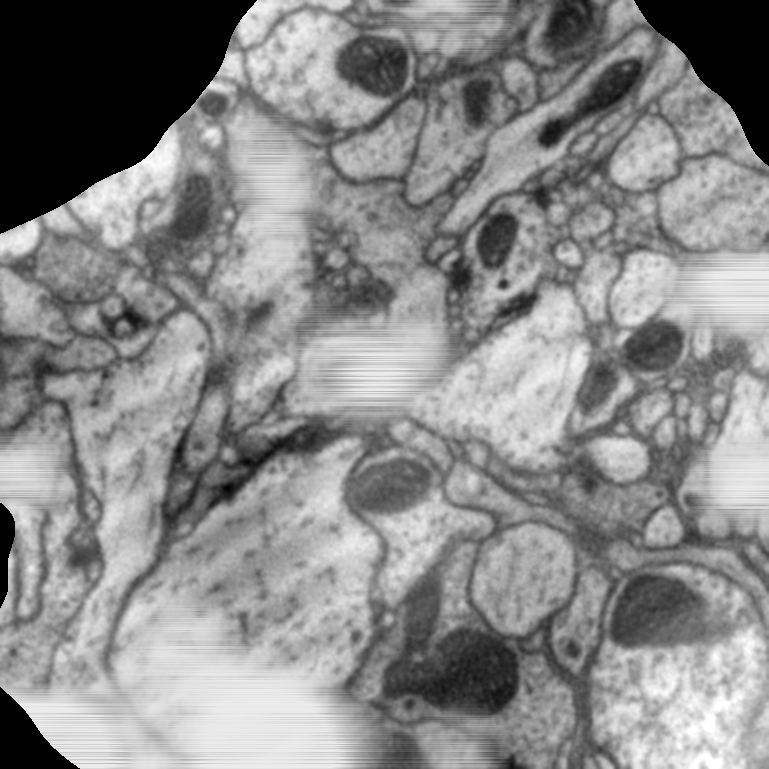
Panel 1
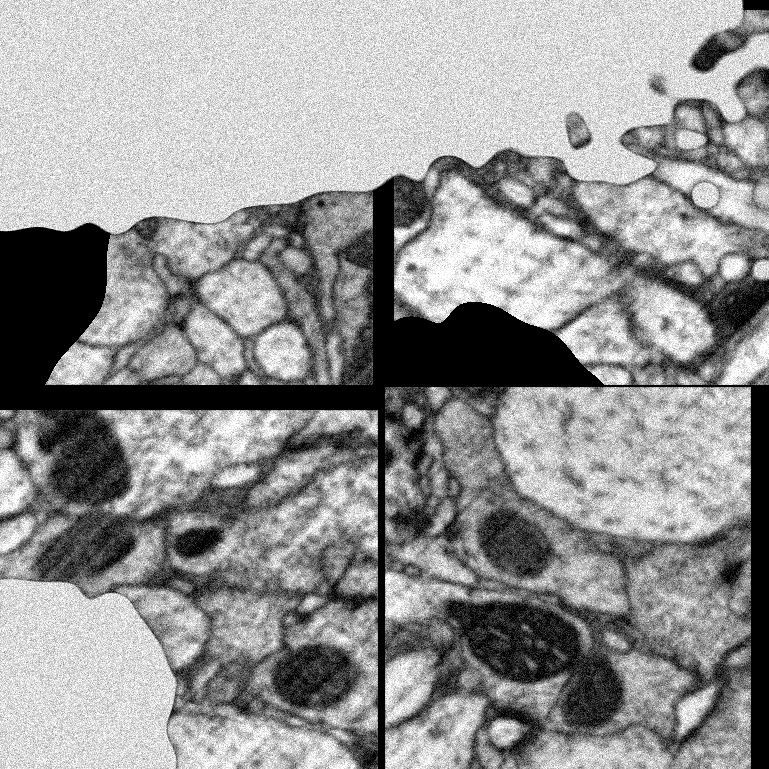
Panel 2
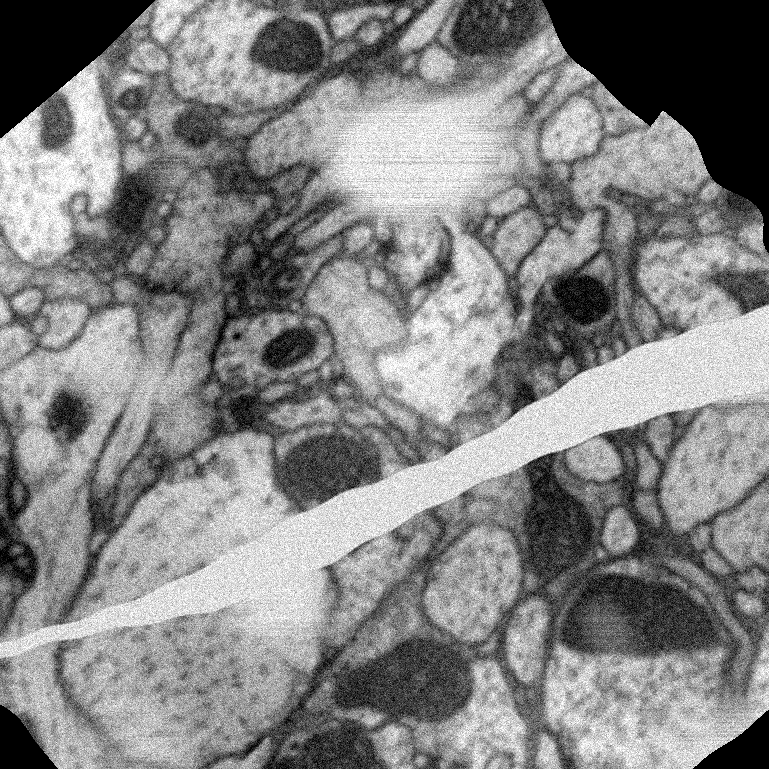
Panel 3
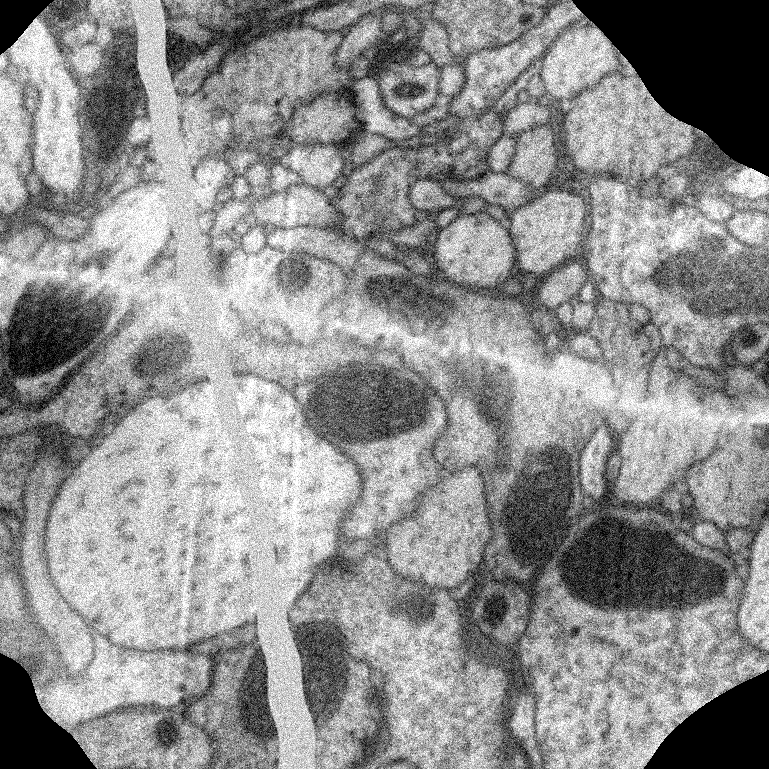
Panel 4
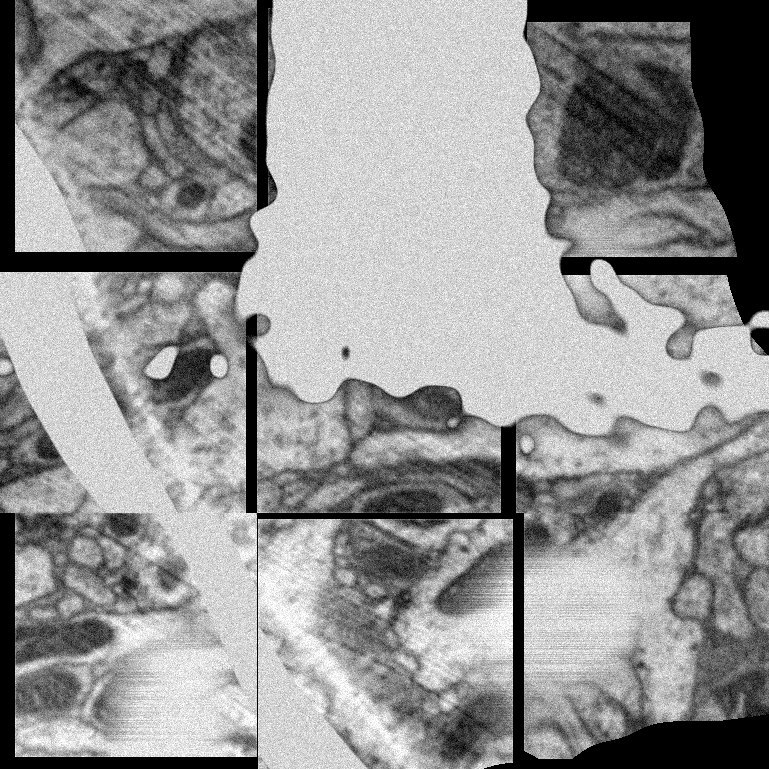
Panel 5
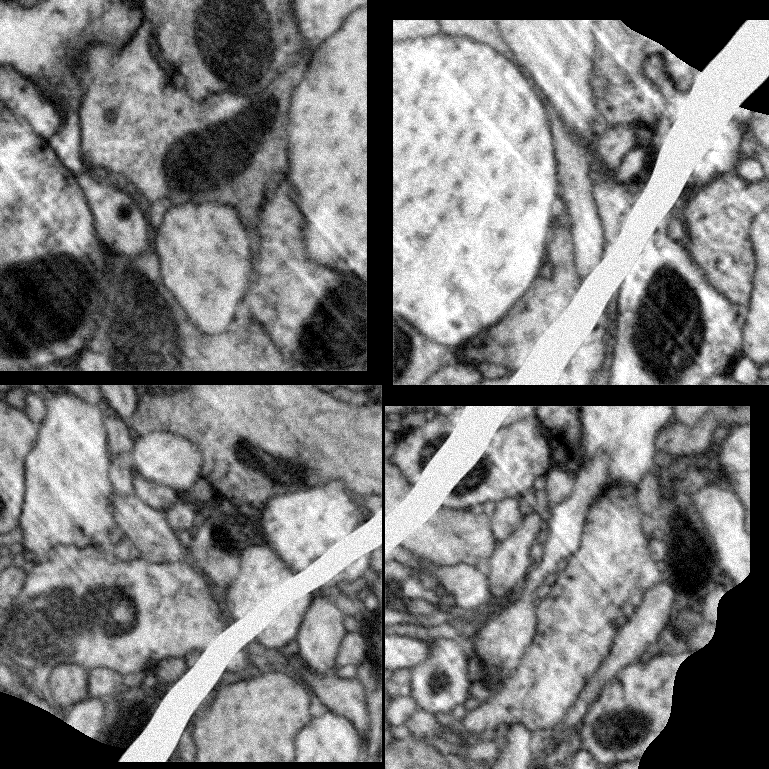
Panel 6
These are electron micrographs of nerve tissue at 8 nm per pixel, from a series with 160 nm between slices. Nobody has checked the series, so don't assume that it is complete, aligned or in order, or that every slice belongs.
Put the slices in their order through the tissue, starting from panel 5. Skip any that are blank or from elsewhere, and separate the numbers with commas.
5, 1, 3, 6, 4, 2

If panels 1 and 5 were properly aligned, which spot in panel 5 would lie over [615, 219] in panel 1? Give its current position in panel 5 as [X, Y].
[68, 535]

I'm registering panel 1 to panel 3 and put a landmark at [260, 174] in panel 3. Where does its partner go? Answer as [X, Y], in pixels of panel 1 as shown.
[337, 190]

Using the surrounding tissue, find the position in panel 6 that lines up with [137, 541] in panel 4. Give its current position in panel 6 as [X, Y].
[461, 154]

